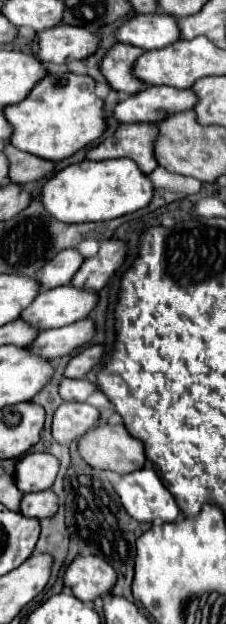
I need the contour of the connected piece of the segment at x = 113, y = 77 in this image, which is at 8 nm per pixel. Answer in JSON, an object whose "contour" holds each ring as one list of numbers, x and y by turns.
{"contour":[[115,44,105,52,99,68,113,90,133,94,143,86,141,80,131,76,131,62,135,62,137,56,141,56,141,52,141,48,129,44]]}

